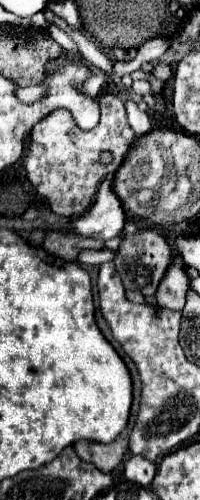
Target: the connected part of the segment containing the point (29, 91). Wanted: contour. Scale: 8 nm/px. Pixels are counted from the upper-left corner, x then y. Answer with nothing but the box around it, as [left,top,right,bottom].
[16,85,44,103]

